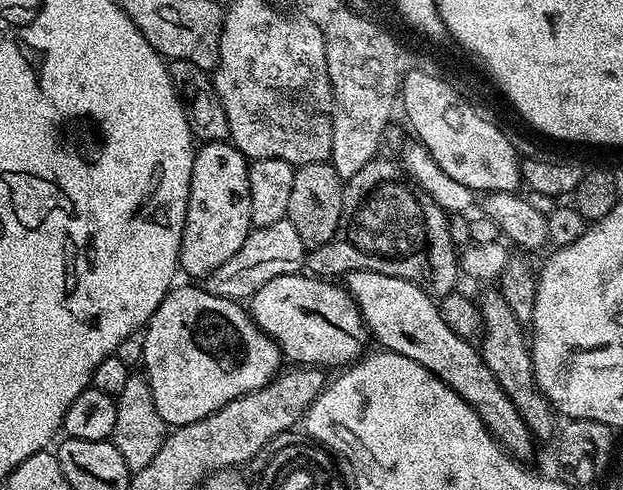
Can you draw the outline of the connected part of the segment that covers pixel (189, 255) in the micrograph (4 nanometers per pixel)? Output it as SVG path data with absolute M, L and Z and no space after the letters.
M209 140L201 143L196 148L194 166L190 170L190 198L186 210L186 222L182 230L182 242L180 243L179 271L184 272L185 277L203 278L214 274L222 262L234 258L238 250L242 250L242 242L246 242L248 233L254 225L250 218L250 178L248 177L249 159L243 156L230 142L223 140Z

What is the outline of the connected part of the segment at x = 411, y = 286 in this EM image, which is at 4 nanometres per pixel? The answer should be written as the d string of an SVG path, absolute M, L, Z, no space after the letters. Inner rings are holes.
M350 272L346 277L346 287L362 314L371 339L375 343L377 340L381 349L414 358L414 362L426 366L426 370L446 382L450 390L459 394L480 415L482 422L511 456L521 462L527 461L534 437L522 414L514 410L514 402L510 402L506 390L498 386L498 378L494 378L494 370L486 366L479 347L472 340L464 340L454 334L454 330L446 326L439 303L428 296L426 290L414 282L406 282L406 278L394 278L377 272Z

